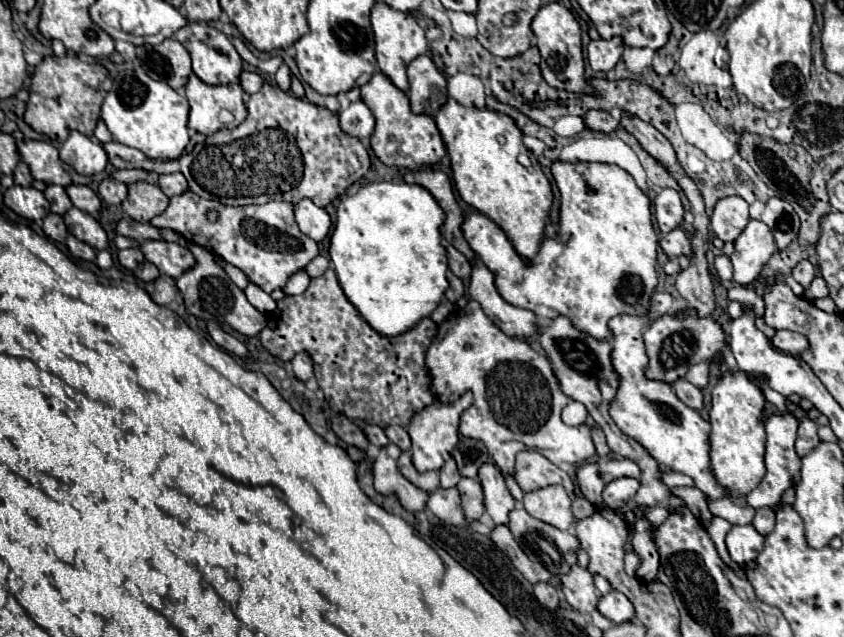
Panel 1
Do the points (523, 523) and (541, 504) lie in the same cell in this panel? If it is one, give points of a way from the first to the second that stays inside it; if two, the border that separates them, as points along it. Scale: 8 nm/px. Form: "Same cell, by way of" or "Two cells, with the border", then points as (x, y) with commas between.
Two cells, with the border (521, 505), (533, 518), (547, 522), (547, 524), (559, 528), (559, 530), (573, 531)

